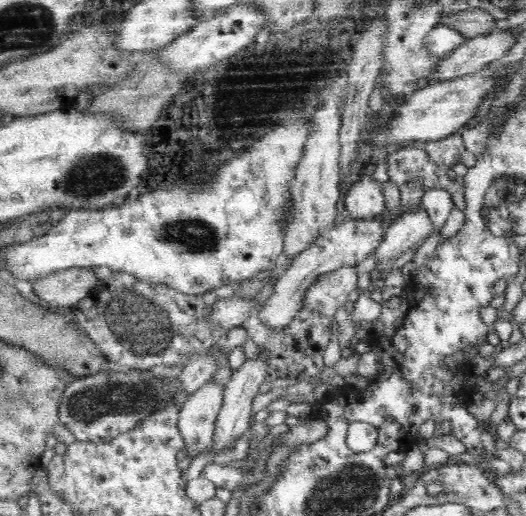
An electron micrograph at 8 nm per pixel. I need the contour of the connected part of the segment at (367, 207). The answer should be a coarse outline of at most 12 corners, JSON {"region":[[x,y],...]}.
{"region":[[361,174],[345,207],[354,219],[385,215],[382,183]]}

